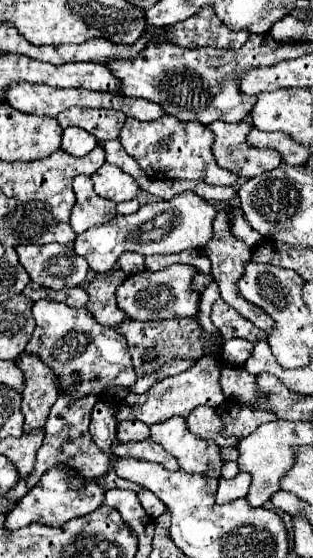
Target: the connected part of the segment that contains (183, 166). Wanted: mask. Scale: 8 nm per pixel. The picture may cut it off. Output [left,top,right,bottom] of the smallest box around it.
[120,115,238,185]

